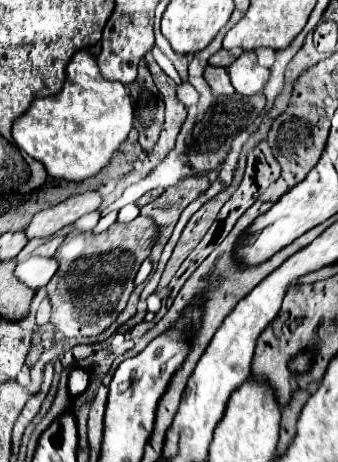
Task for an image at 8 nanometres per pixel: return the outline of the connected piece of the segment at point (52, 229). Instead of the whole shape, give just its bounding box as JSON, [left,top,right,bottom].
[24,192,102,238]

